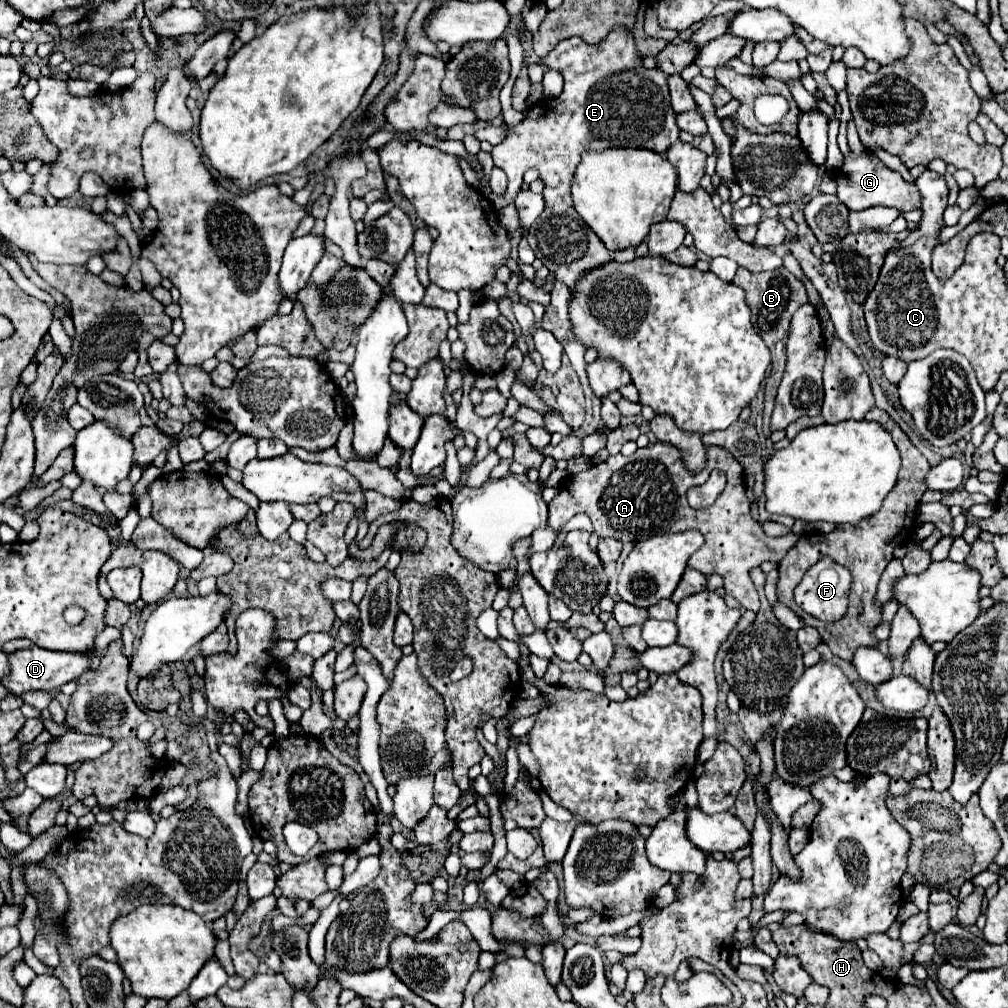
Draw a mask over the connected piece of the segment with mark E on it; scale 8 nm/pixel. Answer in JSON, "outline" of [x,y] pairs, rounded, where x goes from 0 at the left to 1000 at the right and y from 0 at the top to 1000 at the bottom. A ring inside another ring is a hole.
{"outline":[[[609,25],[603,37],[593,45],[583,45],[575,37],[560,39],[538,59],[538,63],[560,74],[560,90],[554,98],[540,98],[528,104],[520,112],[518,122],[506,126],[502,138],[488,148],[490,164],[504,174],[504,189],[500,195],[486,195],[486,199],[492,207],[502,205],[516,189],[518,174],[524,168],[534,170],[540,182],[538,195],[542,207],[532,217],[524,241],[550,275],[569,291],[571,279],[577,273],[607,259],[603,247],[591,231],[579,223],[567,201],[565,182],[577,150],[631,146],[661,152],[663,146],[673,140],[675,128],[665,104],[661,74],[657,70],[637,70],[637,55],[631,49],[629,35],[617,25]]]}

